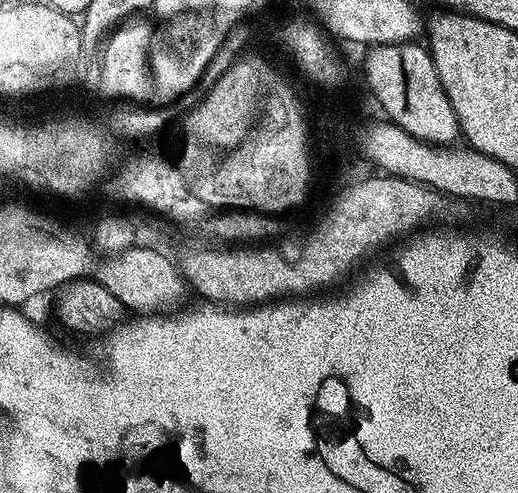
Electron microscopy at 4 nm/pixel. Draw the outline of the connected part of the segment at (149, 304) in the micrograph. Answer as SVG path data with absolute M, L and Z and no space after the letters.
M131 248L125 252L112 256L113 271L96 272L95 278L102 283L111 293L124 304L126 308L134 307L137 313L169 313L180 308L186 302L185 287L187 291L187 280L178 264L172 259L155 253L155 249Z

